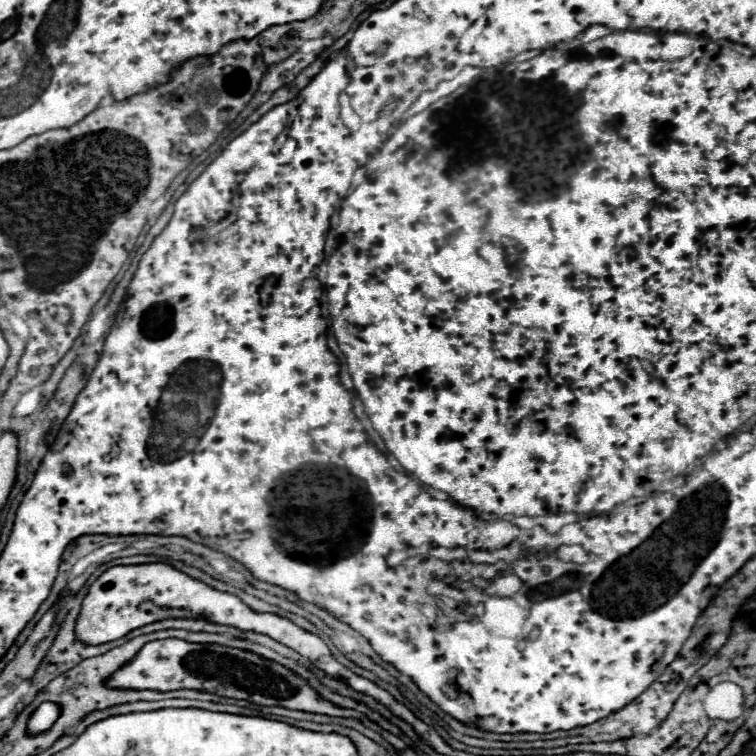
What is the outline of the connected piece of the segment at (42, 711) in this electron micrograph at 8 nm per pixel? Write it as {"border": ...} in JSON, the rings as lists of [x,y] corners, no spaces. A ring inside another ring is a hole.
{"border":[[[46,701],[42,703],[34,713],[32,717],[28,719],[28,733],[30,735],[38,735],[38,733],[46,733],[54,721],[60,717],[60,707],[58,703],[52,703],[52,701]]]}

